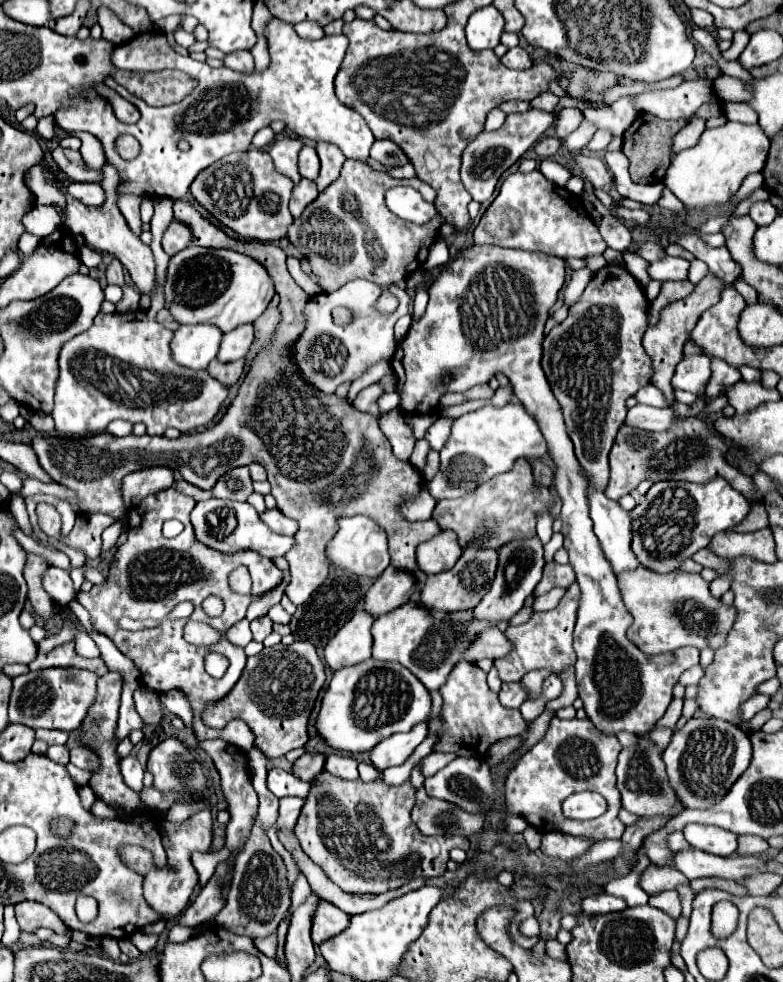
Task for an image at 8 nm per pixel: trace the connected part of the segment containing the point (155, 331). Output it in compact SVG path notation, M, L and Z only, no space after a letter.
M154 198L154 216L150 222L152 230L152 252L156 258L157 288L152 293L151 305L148 310L134 310L134 312L114 312L104 314L100 312L94 320L94 326L88 330L88 334L76 336L72 342L66 342L60 352L60 378L56 384L56 396L54 396L54 424L56 432L62 438L84 438L94 436L100 432L106 432L108 424L116 418L128 420L130 424L144 422L148 434L164 434L166 428L178 428L180 432L192 432L202 426L206 426L216 412L220 410L222 402L228 396L228 388L224 388L220 382L216 382L206 370L194 372L188 368L178 366L170 356L170 340L172 332L166 330L162 324L156 322L156 312L164 308L165 297L162 285L166 278L168 268L168 256L162 252L162 234L164 228L172 222L172 200L170 198Z

